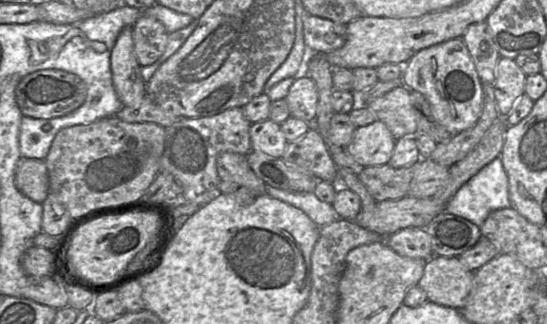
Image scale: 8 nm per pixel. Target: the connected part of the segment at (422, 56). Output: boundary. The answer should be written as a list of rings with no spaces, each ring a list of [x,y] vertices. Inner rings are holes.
[[[457,37],[415,53],[405,64],[403,84],[423,94],[436,120],[452,135],[470,129],[483,108],[483,83],[463,38]]]

